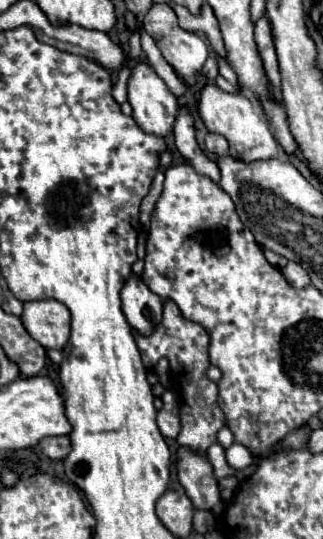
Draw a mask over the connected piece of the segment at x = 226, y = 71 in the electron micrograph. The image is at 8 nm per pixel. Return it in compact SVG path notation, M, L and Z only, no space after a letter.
M217 55L217 61L219 64L219 73L233 85L235 85L238 89L243 90L238 82L238 77L234 70L230 67L226 60L222 59L219 55Z

